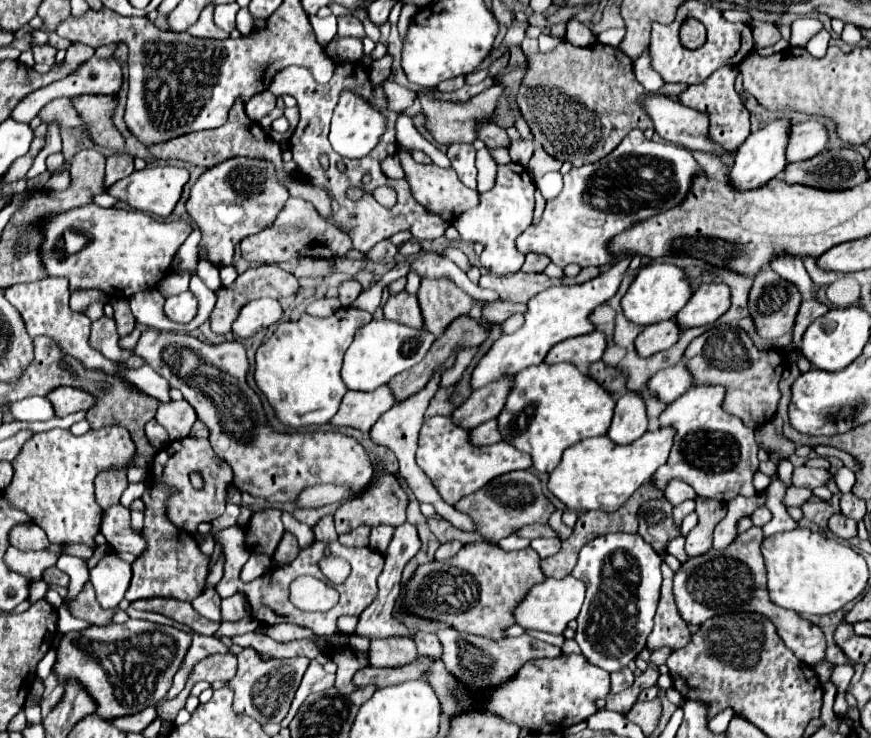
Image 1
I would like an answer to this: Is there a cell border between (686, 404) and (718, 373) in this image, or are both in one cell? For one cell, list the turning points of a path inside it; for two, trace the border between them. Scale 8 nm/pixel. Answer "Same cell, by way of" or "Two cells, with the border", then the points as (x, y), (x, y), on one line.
Two cells, with the border (694, 385), (725, 386), (724, 410), (727, 413), (740, 417), (745, 425), (755, 430)

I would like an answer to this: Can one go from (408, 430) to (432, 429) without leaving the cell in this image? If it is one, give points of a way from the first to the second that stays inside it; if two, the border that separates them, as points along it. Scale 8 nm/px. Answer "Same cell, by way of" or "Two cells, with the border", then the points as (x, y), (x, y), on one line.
Two cells, with the border (424, 419), (418, 436), (417, 465), (422, 469), (422, 472), (425, 472), (428, 480), (435, 486), (441, 497), (449, 505), (453, 506)

